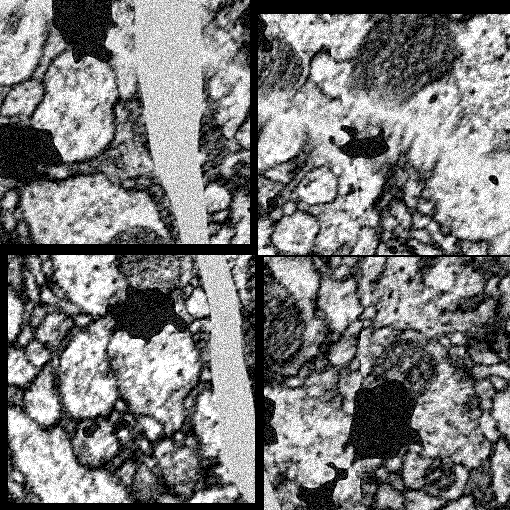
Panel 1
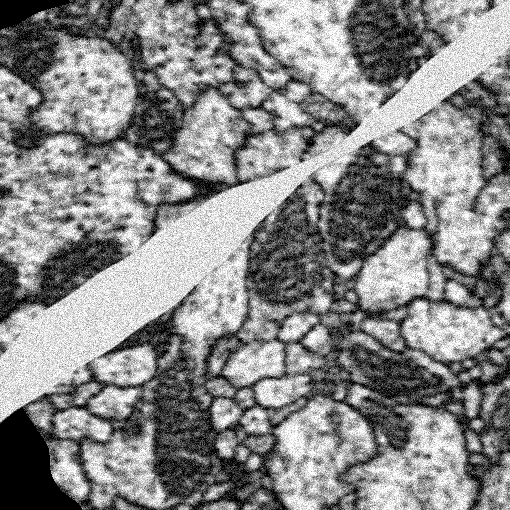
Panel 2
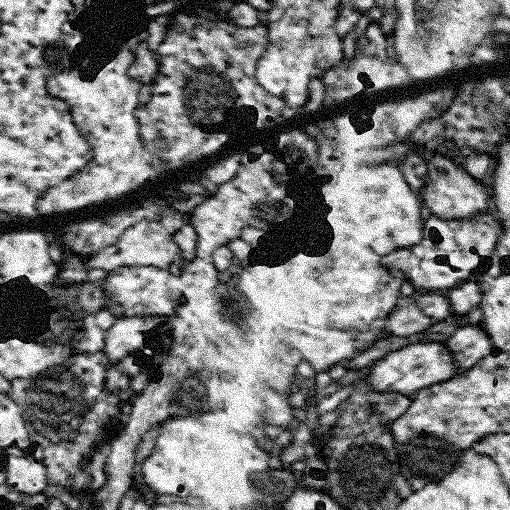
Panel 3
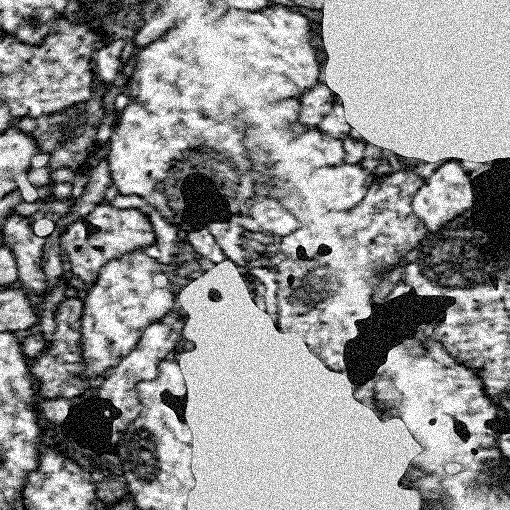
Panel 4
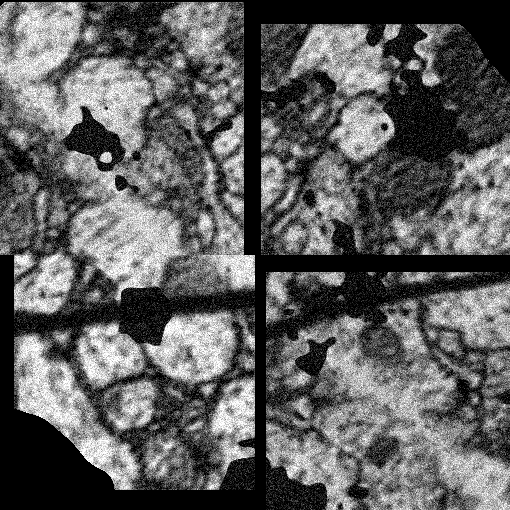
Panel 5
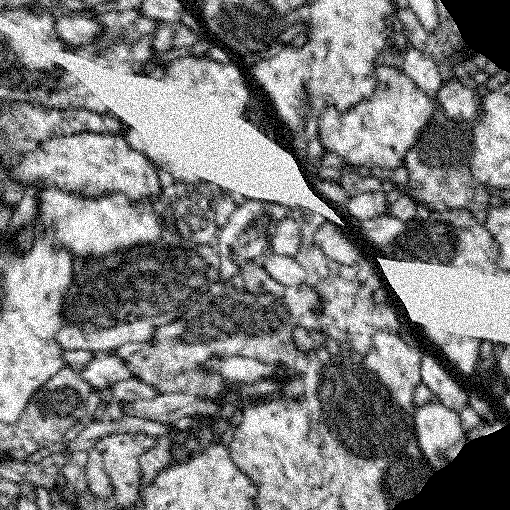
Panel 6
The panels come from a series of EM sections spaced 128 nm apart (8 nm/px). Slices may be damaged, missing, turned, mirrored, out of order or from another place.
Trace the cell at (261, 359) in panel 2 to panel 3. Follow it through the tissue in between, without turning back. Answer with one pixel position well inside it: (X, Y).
(131, 290)

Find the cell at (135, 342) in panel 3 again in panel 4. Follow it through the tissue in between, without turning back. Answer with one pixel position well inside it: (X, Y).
(315, 150)

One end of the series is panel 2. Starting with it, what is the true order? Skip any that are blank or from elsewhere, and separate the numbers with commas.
2, 6, 4, 1, 5, 3

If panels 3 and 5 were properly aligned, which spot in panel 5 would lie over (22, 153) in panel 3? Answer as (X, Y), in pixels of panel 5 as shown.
(485, 250)

